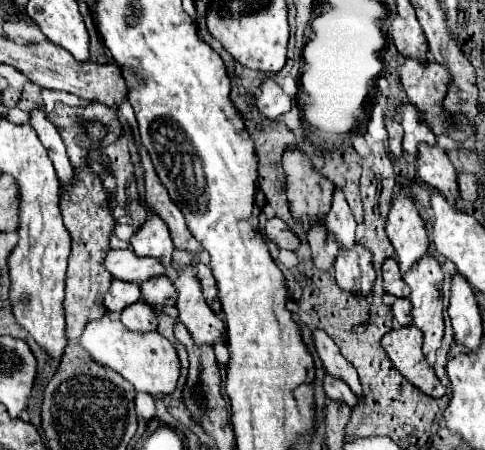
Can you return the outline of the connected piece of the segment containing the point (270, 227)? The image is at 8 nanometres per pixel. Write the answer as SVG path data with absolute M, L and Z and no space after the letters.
M278 217L270 219L270 221L266 223L264 231L266 231L266 237L268 237L268 239L272 239L280 249L296 251L296 249L298 249L298 245L300 245L298 235L296 235L296 233L292 233L292 231L290 231L290 227L288 227L282 219L278 219Z

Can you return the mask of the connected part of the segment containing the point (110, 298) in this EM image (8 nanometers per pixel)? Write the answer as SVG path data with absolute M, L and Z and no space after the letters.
M114 279L108 293L104 295L104 305L108 307L108 311L116 311L120 313L124 307L140 301L140 285L138 283L124 283Z

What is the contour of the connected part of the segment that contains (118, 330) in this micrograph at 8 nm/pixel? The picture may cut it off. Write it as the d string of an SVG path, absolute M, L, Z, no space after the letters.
M106 315L86 325L80 343L98 363L112 367L126 381L130 381L136 391L144 391L150 395L168 395L176 389L176 381L180 377L180 361L176 349L166 337L162 337L156 331L132 333L120 323L120 319L112 319Z

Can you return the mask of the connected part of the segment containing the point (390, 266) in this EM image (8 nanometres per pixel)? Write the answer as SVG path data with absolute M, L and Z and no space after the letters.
M386 259L382 265L382 277L384 277L384 291L396 297L408 297L408 285L402 279L402 273L398 269L398 263L394 259Z

